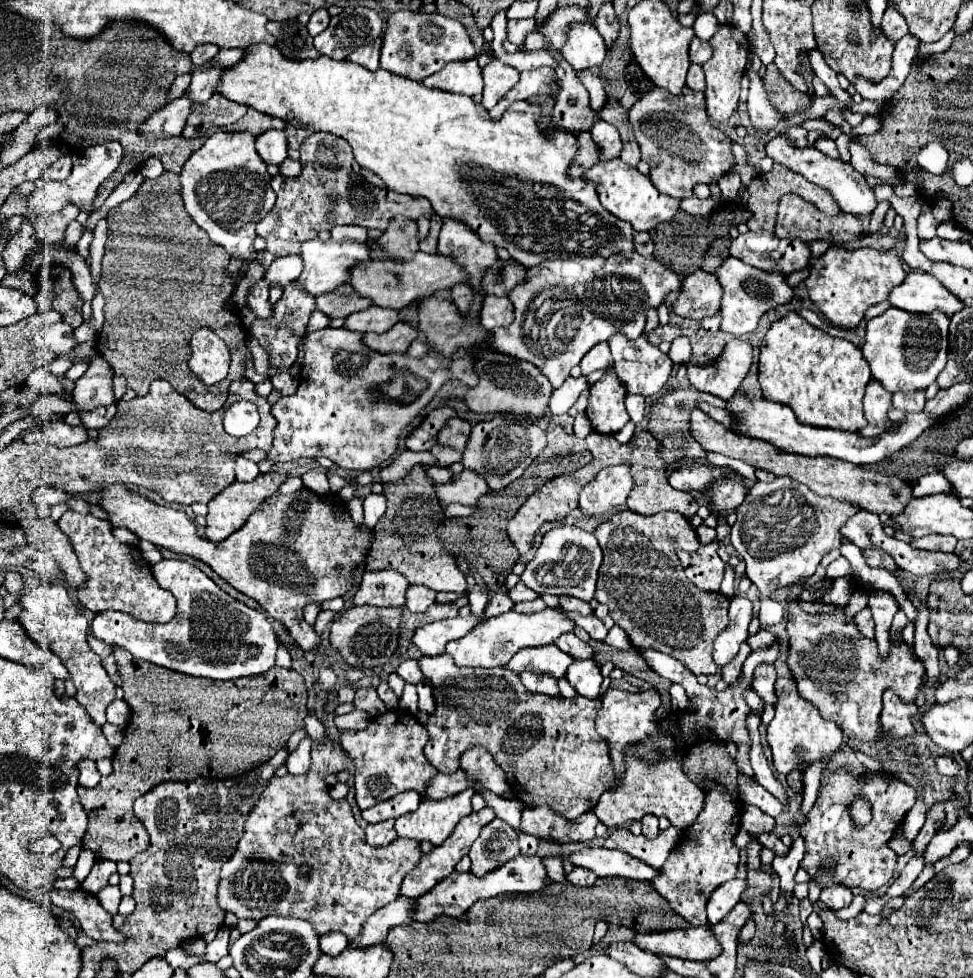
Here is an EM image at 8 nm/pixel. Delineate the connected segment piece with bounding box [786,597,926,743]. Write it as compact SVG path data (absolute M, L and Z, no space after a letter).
M790 597L786 603L788 605L788 627L786 629L788 629L788 643L790 643L786 663L798 685L798 693L806 701L816 705L824 719L834 721L844 735L856 737L862 741L871 741L871 743L886 741L882 737L882 728L879 723L880 711L882 711L882 693L890 689L890 691L898 693L902 697L902 701L906 701L906 703L914 701L918 695L918 687L922 685L922 679L926 675L926 667L924 667L922 659L914 653L912 645L908 645L904 639L896 641L892 635L890 635L890 653L886 657L882 657L878 651L876 639L864 637L856 625L856 621L846 619L846 615L844 615L846 607L838 605L828 613L810 615L802 609L800 603L802 603L800 597Z

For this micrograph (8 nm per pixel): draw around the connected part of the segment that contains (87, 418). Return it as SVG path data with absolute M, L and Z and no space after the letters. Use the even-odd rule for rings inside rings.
M102 405L92 411L80 411L79 417L88 429L102 429L104 425L110 423L114 413L116 413L116 405L106 405L106 407Z

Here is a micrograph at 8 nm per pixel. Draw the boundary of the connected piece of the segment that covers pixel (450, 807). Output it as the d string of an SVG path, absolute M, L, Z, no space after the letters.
M472 789L456 793L446 799L422 799L418 811L402 815L396 819L396 831L400 837L430 841L432 845L442 845L458 821L472 813Z

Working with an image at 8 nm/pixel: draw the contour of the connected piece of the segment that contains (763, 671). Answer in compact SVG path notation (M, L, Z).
M758 665L758 667L754 669L752 689L762 697L762 701L766 701L766 703L770 703L770 705L776 703L774 683L776 683L776 671L774 671L774 665Z

